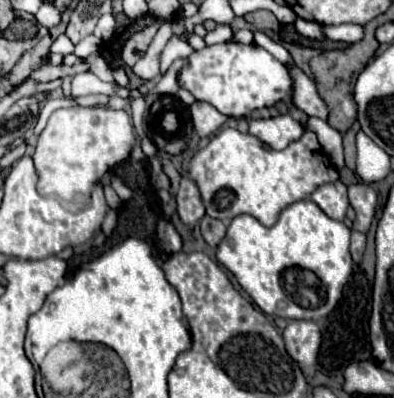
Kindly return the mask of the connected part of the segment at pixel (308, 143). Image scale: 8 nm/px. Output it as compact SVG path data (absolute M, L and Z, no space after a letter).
M220 129L208 145L190 159L188 173L202 193L206 215L228 223L236 215L246 213L256 217L262 225L274 225L286 205L308 197L318 185L338 179L338 171L330 165L312 131L303 133L286 149L276 151L250 133Z

